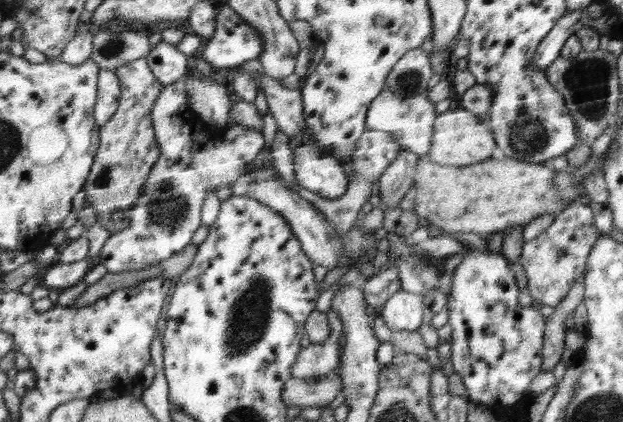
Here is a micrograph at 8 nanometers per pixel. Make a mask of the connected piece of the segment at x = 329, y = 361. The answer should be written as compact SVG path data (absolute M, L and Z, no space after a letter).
M333 309L325 312L330 324L330 336L319 344L310 343L300 350L292 366L292 377L306 379L318 377L339 368L339 337L342 324L339 313Z

